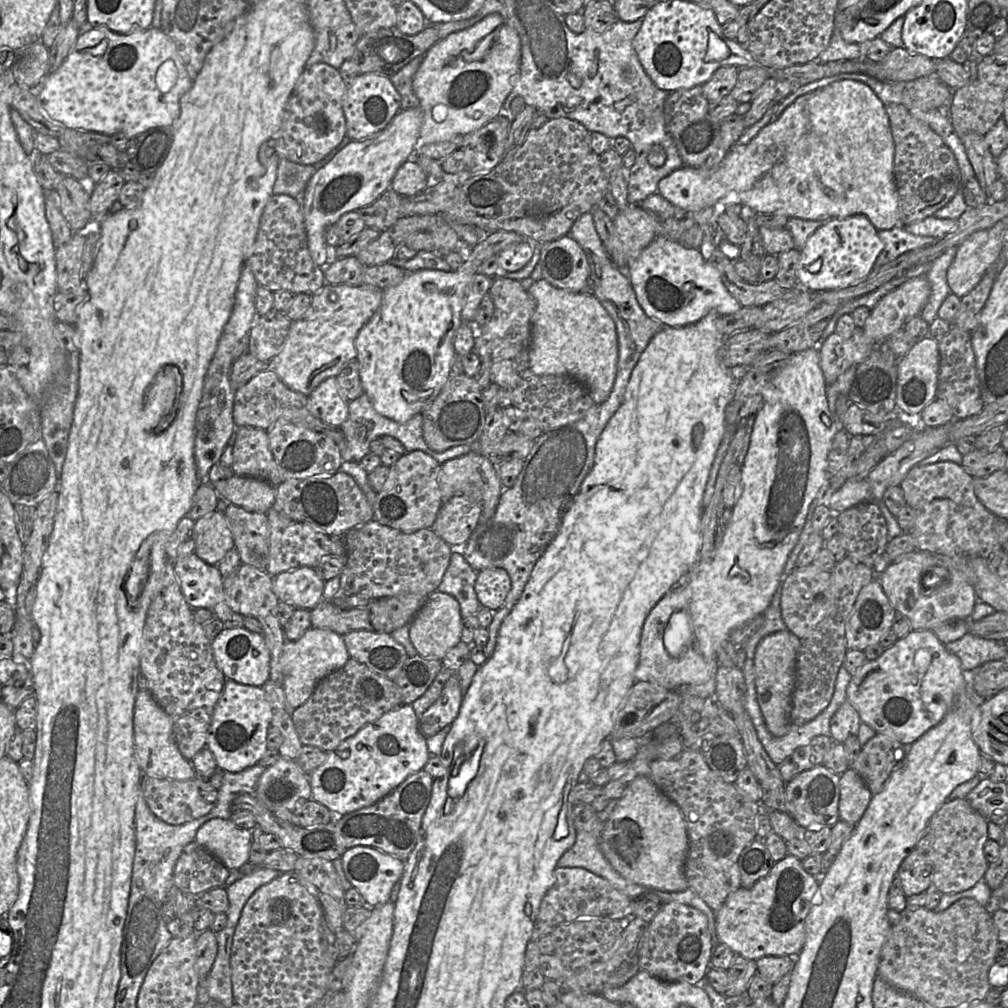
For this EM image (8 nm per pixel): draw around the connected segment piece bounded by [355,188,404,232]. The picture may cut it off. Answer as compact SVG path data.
M388 188L373 203L355 211L364 221L365 227L382 232L404 216L401 213L401 200L401 195Z

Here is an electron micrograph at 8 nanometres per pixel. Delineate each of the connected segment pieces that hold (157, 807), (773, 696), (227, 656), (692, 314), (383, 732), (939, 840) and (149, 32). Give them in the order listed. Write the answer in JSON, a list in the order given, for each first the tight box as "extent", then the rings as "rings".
[{"extent":[141,775,216,825],"rings":[[[143,775],[141,792],[149,809],[162,821],[180,825],[207,815],[216,805],[201,797],[193,780],[172,780]]]},{"extent":[754,631,800,737],"rings":[[[777,631],[762,638],[754,656],[757,699],[768,731],[775,737],[785,735],[791,724],[791,697],[795,682],[795,664],[800,639],[791,631]]]},{"extent":[211,628,270,686],"rings":[[[225,628],[211,642],[213,656],[219,669],[226,679],[235,682],[263,686],[270,676],[270,651],[263,634],[258,634],[241,628]]]},{"extent":[626,234,742,327],"rings":[[[661,234],[628,264],[626,274],[645,313],[667,327],[684,327],[698,322],[710,311],[722,316],[742,307],[723,284],[711,260],[705,260],[698,249]]]},{"extent":[309,704,429,815],"rings":[[[403,704],[382,715],[376,721],[362,727],[356,734],[345,739],[333,751],[328,751],[325,762],[309,775],[312,799],[329,810],[346,815],[378,802],[410,775],[424,769],[429,760],[426,737],[420,731],[420,723],[410,704]]]},{"extent":[927,798,988,894],"rings":[[[966,798],[947,800],[933,815],[928,827],[933,833],[933,842],[927,851],[932,865],[932,887],[942,894],[959,893],[972,888],[988,869],[984,845],[988,838],[988,820],[977,812]]]},{"extent":[38,26,192,139],"rings":[[[98,26],[80,33],[61,66],[43,78],[38,98],[49,116],[68,128],[108,136],[123,133],[130,139],[157,126],[176,127],[180,118],[181,98],[192,84],[175,44],[162,28],[150,27],[118,34],[106,26]]]}]

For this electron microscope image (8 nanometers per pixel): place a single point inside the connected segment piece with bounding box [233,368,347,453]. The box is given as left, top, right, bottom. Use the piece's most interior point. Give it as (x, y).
(264, 399)

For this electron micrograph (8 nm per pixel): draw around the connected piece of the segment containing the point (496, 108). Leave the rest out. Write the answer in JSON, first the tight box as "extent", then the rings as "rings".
{"extent":[412,13,520,145],"rings":[[[498,13],[434,44],[424,54],[412,82],[422,113],[418,145],[463,136],[497,118],[518,76],[520,58],[520,37]]]}

